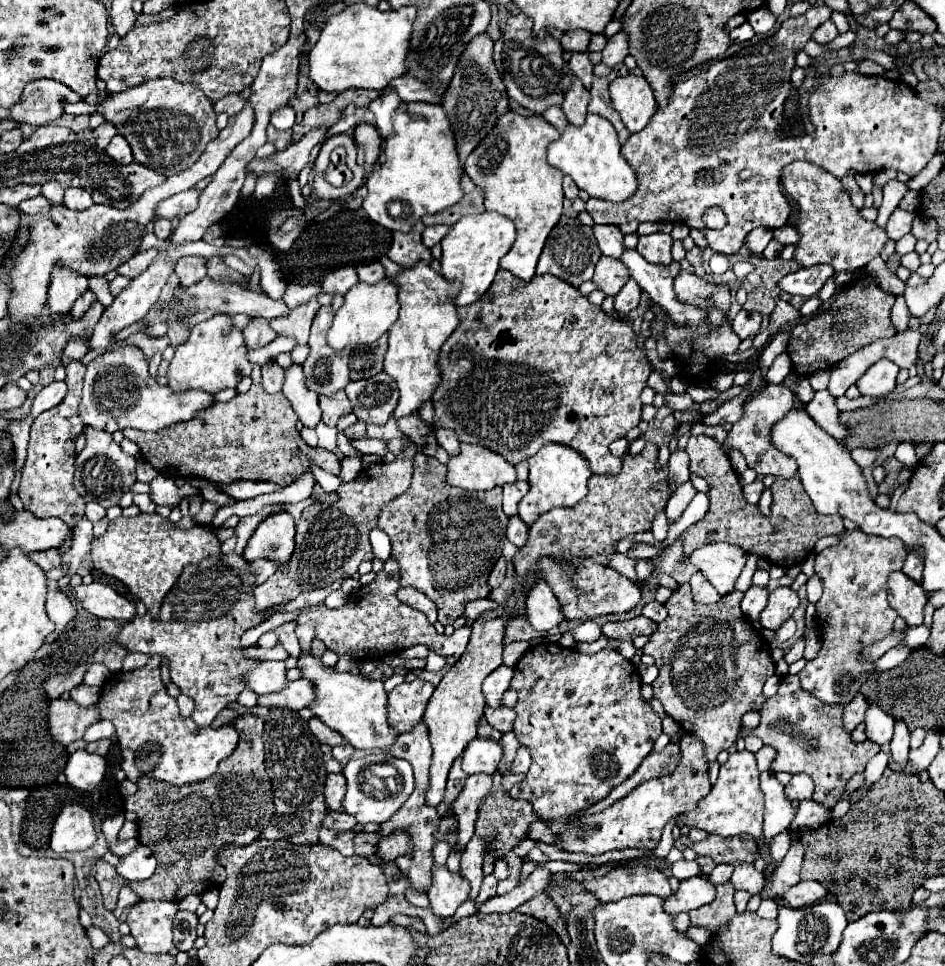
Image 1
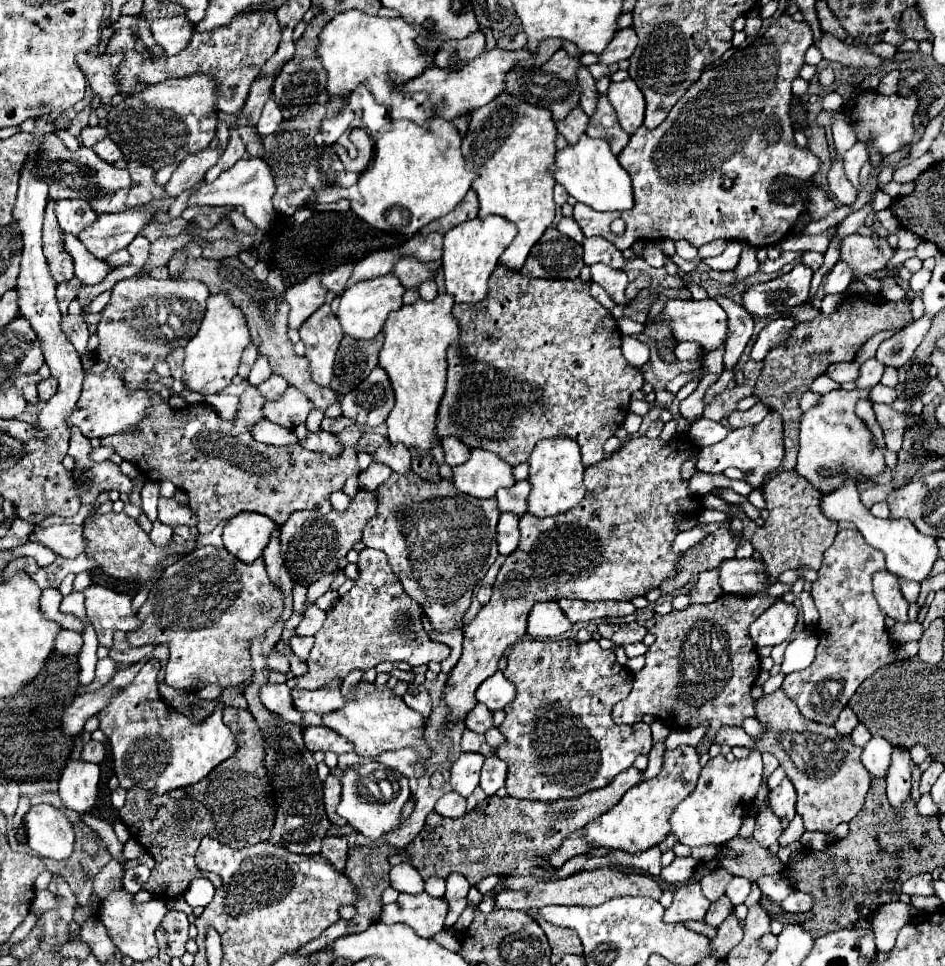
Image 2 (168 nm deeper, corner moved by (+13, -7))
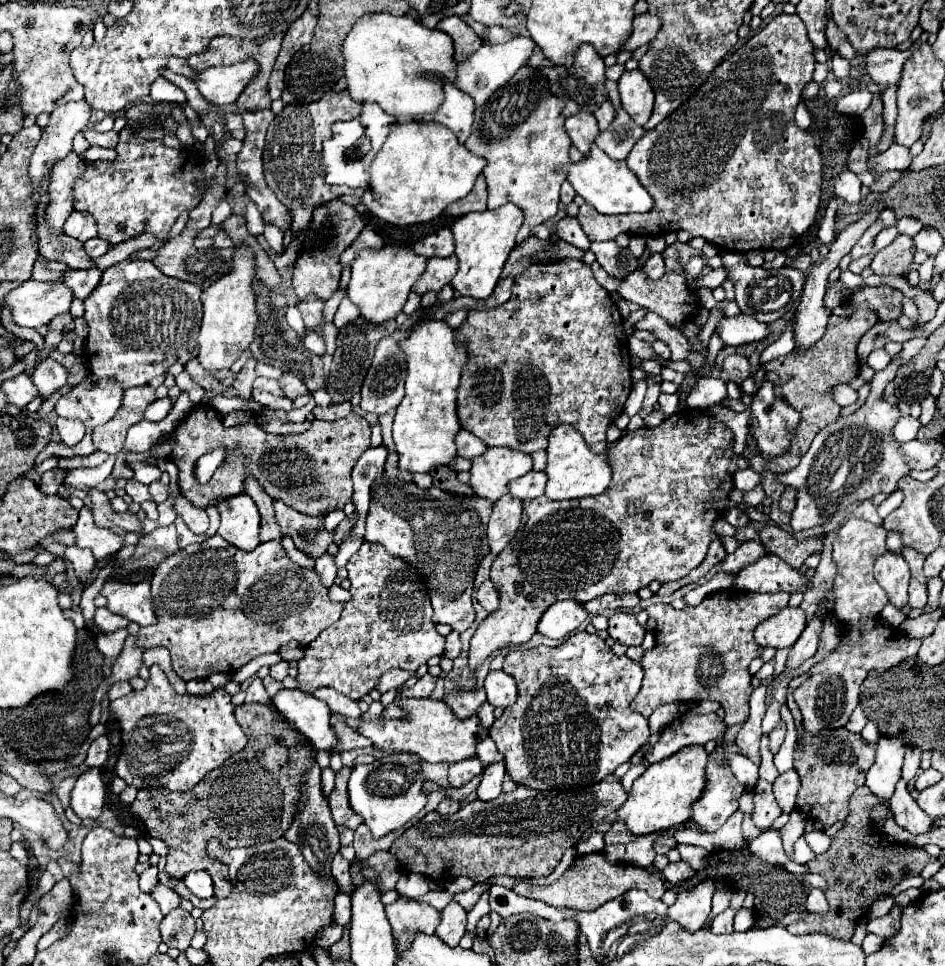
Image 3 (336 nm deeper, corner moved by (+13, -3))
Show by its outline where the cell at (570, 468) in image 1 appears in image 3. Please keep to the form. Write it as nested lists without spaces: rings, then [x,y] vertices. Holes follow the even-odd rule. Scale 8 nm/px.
[[[559,424],[557,428],[551,430],[545,474],[547,474],[545,496],[549,500],[571,500],[571,498],[595,496],[595,494],[601,494],[611,480],[611,468],[605,460],[605,454],[591,454],[581,432],[575,430],[571,424]]]

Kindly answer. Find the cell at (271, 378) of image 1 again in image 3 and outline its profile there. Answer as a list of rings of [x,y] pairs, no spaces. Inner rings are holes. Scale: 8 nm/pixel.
[[[289,372],[279,378],[279,386],[281,386],[281,390],[283,390],[283,396],[289,398],[289,400],[295,400],[295,396],[301,396],[303,392],[307,392],[305,384],[303,384],[297,376],[293,376],[293,374],[289,374]]]

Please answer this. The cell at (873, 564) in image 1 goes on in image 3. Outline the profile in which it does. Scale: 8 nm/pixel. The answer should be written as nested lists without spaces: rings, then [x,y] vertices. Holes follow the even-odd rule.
[[[849,518],[835,534],[833,562],[837,566],[837,576],[835,576],[835,582],[833,582],[833,594],[835,594],[833,616],[841,622],[841,640],[837,644],[837,648],[829,654],[829,658],[813,664],[807,680],[793,690],[793,700],[803,714],[803,724],[813,734],[823,730],[823,728],[841,728],[841,726],[847,724],[849,714],[853,712],[853,708],[859,702],[859,686],[871,670],[883,672],[883,670],[899,664],[901,660],[905,660],[909,656],[915,656],[917,650],[919,650],[921,640],[911,640],[911,638],[903,636],[897,628],[887,628],[879,622],[879,612],[889,600],[887,600],[887,594],[883,592],[883,588],[879,588],[879,584],[873,578],[873,562],[879,556],[883,556],[883,552],[887,552],[887,548],[885,548],[885,528],[883,526],[875,526],[875,524],[869,524],[869,522],[859,520],[859,518]]]

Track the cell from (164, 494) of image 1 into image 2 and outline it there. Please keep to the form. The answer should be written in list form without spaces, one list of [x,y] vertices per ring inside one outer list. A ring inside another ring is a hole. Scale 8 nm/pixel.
[[[159,498],[159,520],[167,526],[197,526],[195,512],[189,508],[189,504],[181,504],[175,498]]]

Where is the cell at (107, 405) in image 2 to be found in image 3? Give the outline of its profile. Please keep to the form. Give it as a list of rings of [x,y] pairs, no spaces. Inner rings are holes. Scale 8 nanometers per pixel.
[[[89,374],[57,400],[55,412],[61,418],[81,420],[85,428],[97,428],[117,414],[123,404],[123,394],[125,390],[119,380]]]

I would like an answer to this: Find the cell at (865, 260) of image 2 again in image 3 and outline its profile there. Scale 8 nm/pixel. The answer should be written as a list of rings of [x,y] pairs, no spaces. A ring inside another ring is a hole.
[[[897,236],[887,248],[879,250],[871,260],[871,270],[875,274],[899,276],[913,262],[913,240],[909,236]]]

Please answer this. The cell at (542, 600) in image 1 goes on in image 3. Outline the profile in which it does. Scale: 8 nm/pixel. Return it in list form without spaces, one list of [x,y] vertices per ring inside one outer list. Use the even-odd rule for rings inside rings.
[[[575,600],[555,602],[543,612],[537,632],[547,638],[565,638],[567,634],[577,630],[587,620],[587,616],[589,614]]]

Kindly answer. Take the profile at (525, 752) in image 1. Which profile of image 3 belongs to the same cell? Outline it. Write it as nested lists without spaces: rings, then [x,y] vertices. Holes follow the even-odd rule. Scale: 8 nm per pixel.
[[[495,762],[489,764],[483,774],[481,774],[481,784],[477,788],[477,796],[479,800],[493,800],[501,794],[501,784],[503,784],[503,776],[505,776],[505,764],[503,762]]]

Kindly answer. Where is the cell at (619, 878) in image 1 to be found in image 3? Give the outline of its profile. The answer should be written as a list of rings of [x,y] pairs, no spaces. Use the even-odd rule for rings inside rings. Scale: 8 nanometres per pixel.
[[[601,852],[597,854],[587,854],[587,856],[577,856],[575,862],[567,868],[567,872],[555,880],[549,886],[531,886],[531,884],[517,884],[513,888],[513,892],[517,892],[519,896],[525,898],[533,898],[533,900],[541,900],[549,906],[557,906],[557,908],[575,908],[575,910],[595,910],[597,906],[605,904],[607,900],[613,900],[615,896],[625,894],[631,888],[639,888],[649,892],[651,898],[661,898],[665,888],[665,882],[661,878],[659,872],[649,872],[645,868],[637,868],[633,864],[609,864],[605,860],[605,856]]]

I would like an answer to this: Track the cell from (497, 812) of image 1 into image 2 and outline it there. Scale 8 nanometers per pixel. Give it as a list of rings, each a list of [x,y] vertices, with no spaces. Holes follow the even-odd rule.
[[[627,768],[611,784],[591,790],[585,796],[571,800],[553,800],[553,802],[535,802],[519,798],[485,798],[475,810],[467,812],[461,818],[445,818],[437,812],[427,816],[423,830],[405,846],[405,856],[393,854],[389,862],[401,864],[411,862],[423,878],[439,876],[447,878],[453,872],[463,874],[471,886],[475,886],[485,876],[529,876],[541,864],[539,858],[549,860],[567,838],[567,834],[581,830],[597,816],[611,810],[623,794],[641,782],[641,772],[637,768]]]

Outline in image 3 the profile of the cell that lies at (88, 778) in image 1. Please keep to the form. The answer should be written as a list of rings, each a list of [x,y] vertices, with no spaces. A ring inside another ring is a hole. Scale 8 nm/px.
[[[89,768],[77,776],[71,790],[71,808],[79,818],[97,818],[105,802],[105,786],[99,768]]]

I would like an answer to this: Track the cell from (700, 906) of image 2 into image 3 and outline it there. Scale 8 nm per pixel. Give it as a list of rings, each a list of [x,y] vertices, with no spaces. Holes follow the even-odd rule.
[[[711,880],[699,882],[695,888],[677,894],[675,904],[669,908],[669,918],[683,924],[687,930],[699,930],[705,926],[711,914],[711,898],[713,898]]]

